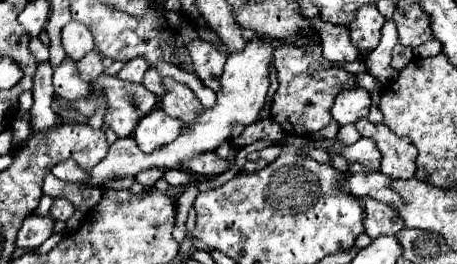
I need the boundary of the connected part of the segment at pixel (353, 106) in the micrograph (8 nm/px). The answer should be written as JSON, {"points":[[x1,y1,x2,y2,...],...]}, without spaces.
{"points":[[355,85,343,89,343,93,337,95,331,115,339,125,347,125,365,119,369,115,369,107,371,107,371,95,363,87]]}

